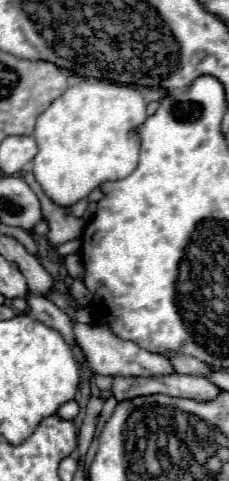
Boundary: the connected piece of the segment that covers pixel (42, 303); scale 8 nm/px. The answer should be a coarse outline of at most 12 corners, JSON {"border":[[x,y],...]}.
{"border":[[26,293],[30,315],[62,333],[76,351],[70,317],[48,297]]}

